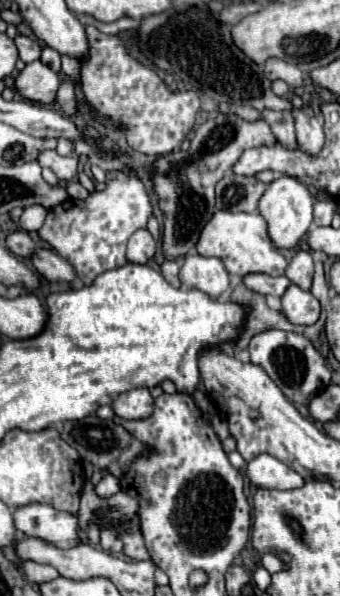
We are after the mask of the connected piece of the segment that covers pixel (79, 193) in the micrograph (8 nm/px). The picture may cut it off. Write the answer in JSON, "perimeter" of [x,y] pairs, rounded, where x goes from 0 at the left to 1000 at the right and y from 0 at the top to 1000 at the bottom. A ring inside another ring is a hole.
{"perimeter":[[[200,304],[188,314],[194,314],[194,324],[200,324],[209,334],[247,334],[247,331],[259,331],[259,320],[229,304]]]}

